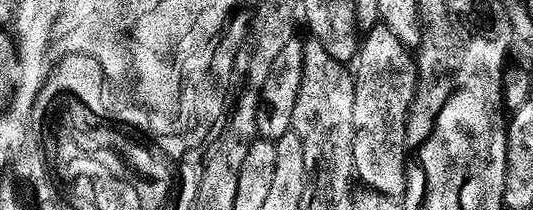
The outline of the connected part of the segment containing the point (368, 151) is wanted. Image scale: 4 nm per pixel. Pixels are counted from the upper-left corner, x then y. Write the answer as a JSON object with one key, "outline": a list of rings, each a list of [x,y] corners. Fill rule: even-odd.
{"outline":[[[375,22],[375,27],[370,27],[366,31],[366,36],[361,36],[358,44],[358,51],[348,64],[350,75],[354,78],[354,91],[350,95],[352,101],[352,111],[350,113],[350,126],[352,134],[350,136],[350,162],[352,164],[353,174],[358,174],[358,179],[363,188],[370,188],[373,191],[383,193],[405,192],[407,172],[404,170],[404,159],[394,148],[394,143],[386,139],[390,135],[390,114],[394,111],[394,102],[398,99],[398,94],[406,87],[406,79],[402,74],[406,71],[406,52],[408,47],[392,33],[382,22]]]}

